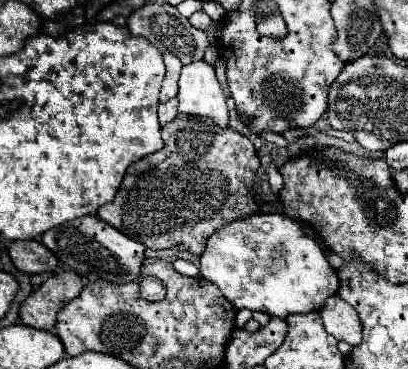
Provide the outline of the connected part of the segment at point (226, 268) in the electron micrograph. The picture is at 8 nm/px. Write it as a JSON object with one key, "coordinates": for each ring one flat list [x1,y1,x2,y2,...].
{"coordinates":[[251,214,247,218,239,218,223,226,207,240,207,246,199,260,201,260,199,264,201,276,213,282,237,310,249,308,277,318,287,318,297,312,303,314,319,310,329,296,337,294,341,286,339,276,327,262,323,248,305,234,301,222,287,218,283,214]]}

